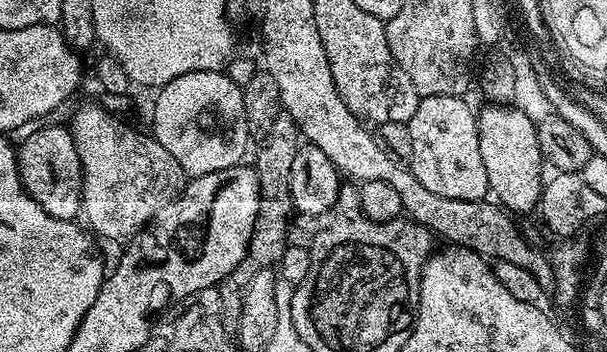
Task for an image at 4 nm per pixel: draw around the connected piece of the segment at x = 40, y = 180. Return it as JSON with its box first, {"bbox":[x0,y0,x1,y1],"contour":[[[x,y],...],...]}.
{"bbox":[17,126,82,221],"contour":[[[42,126],[39,130],[34,130],[26,139],[22,146],[17,147],[18,174],[22,177],[22,186],[48,216],[56,216],[60,220],[75,221],[80,214],[80,191],[82,189],[82,162],[78,159],[78,152],[74,147],[74,138],[69,129],[62,126]]]}

